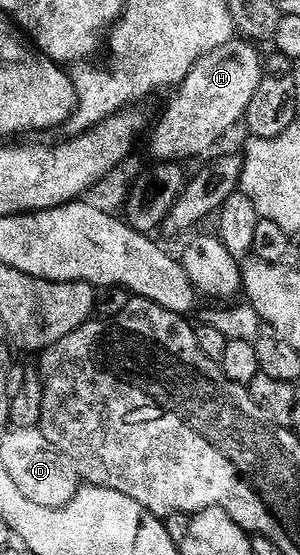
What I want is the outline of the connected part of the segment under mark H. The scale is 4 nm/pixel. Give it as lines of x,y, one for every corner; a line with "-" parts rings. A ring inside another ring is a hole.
232,41
201,56
183,84
170,96
171,104
164,109
151,135
151,151
156,160
195,159
213,150
238,123
240,126
244,122
249,101
253,101
253,93
257,93
265,74
258,50
254,42

